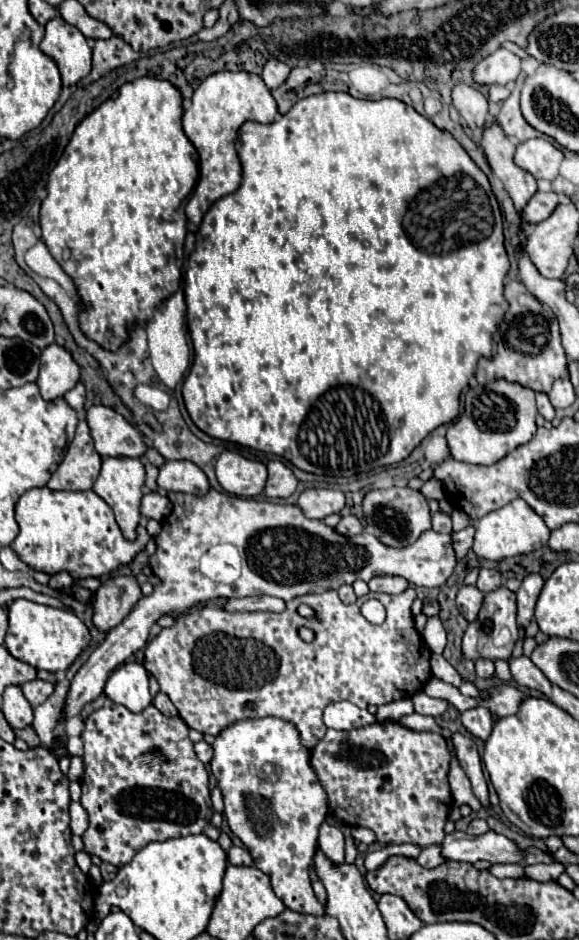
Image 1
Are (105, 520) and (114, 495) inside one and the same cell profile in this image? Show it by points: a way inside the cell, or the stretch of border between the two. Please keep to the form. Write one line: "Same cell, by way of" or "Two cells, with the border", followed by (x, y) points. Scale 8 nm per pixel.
Two cells, with the border (92, 490), (111, 507), (115, 514), (117, 525), (119, 525), (119, 529), (121, 529), (125, 539), (135, 541), (138, 537), (138, 528), (143, 525)

